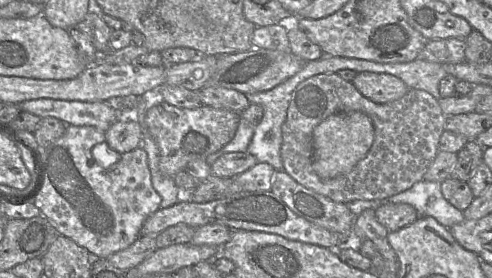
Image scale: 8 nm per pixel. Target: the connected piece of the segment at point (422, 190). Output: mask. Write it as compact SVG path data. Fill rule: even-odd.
M422 179L409 189L389 197L386 201L409 204L415 208L419 217L432 217L448 229L464 221L463 211L444 199L441 182Z

